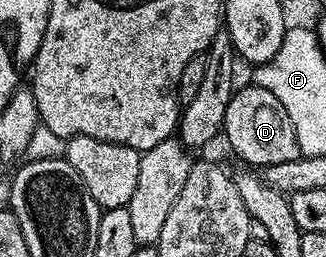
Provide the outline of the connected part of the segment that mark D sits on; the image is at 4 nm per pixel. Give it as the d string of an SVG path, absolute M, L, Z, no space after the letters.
M247 83L233 93L224 114L223 137L230 147L247 163L248 166L263 169L267 164L300 158L298 138L291 125L287 111L269 89L263 89L254 83Z

